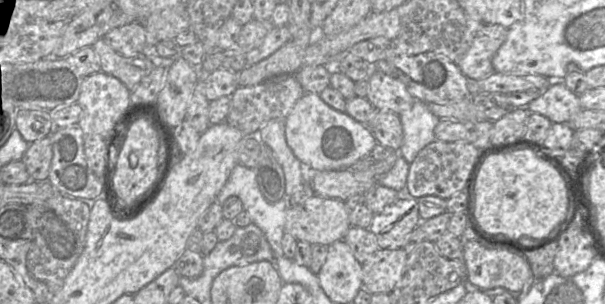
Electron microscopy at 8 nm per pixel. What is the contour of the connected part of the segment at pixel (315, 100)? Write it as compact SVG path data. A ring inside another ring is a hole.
M305 93L284 118L285 138L307 173L343 170L368 155L377 145L371 131L346 112L326 104L319 94Z

